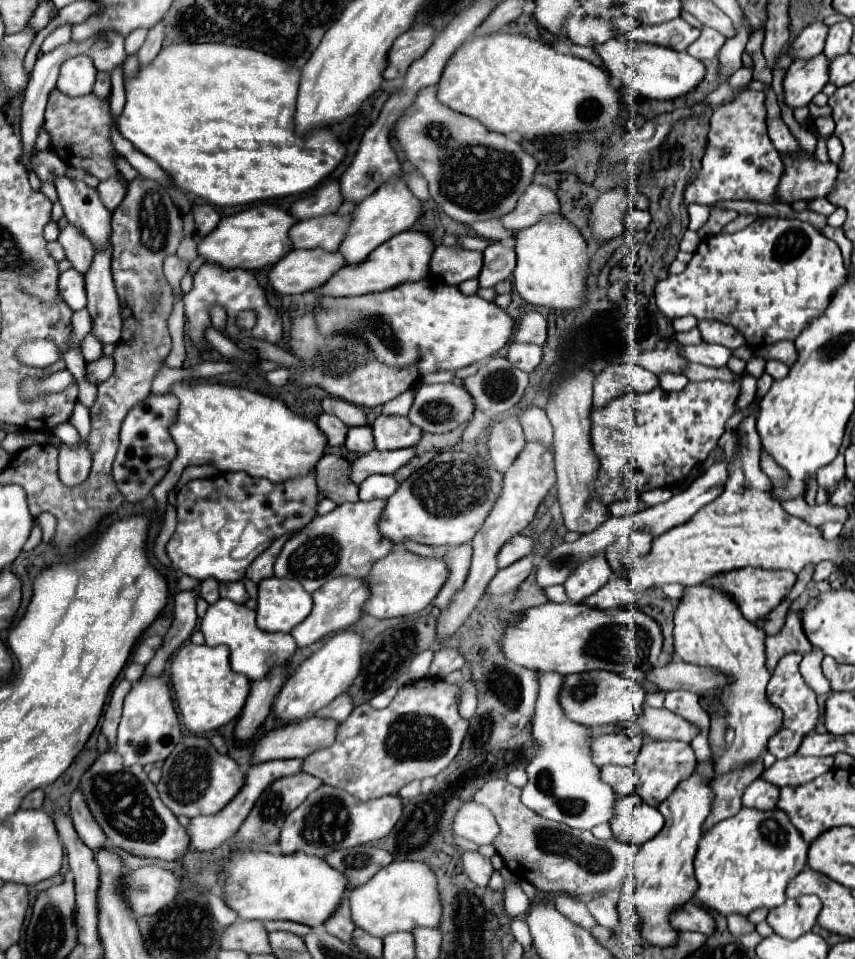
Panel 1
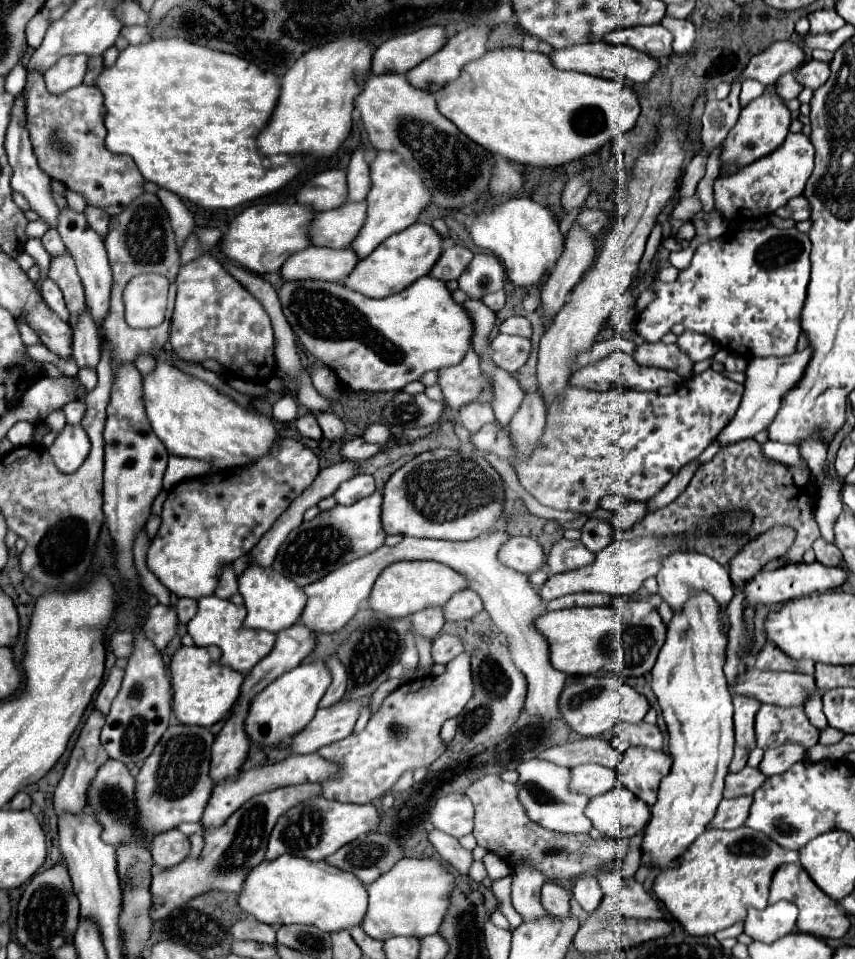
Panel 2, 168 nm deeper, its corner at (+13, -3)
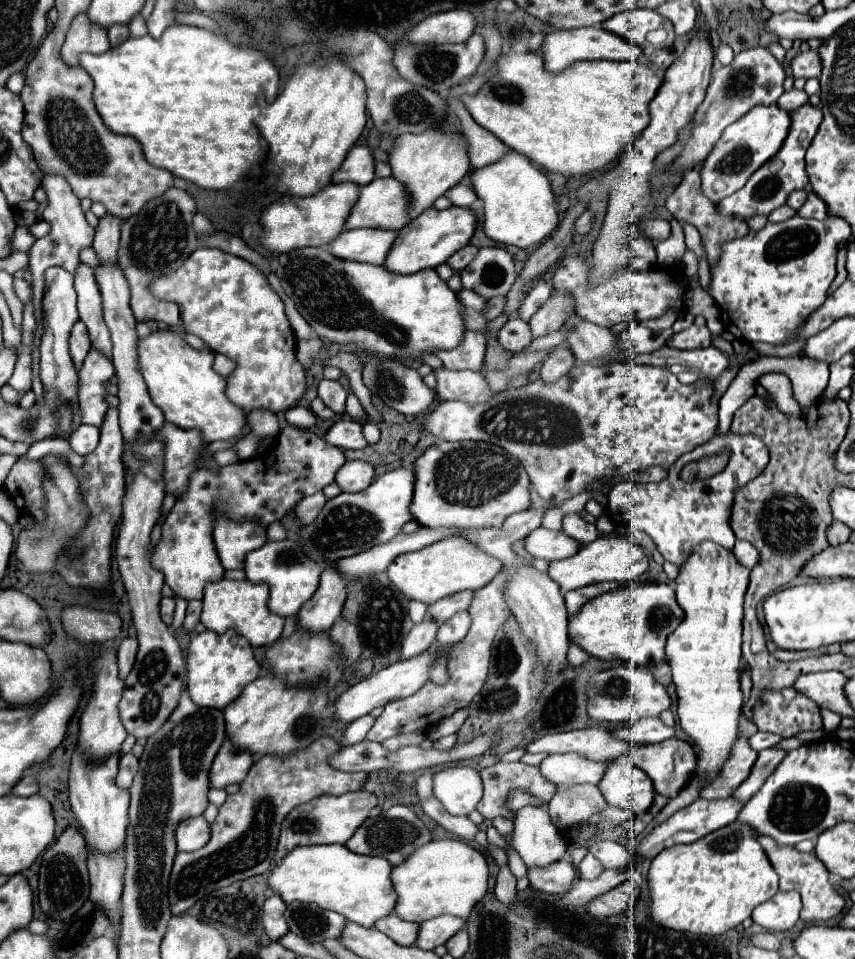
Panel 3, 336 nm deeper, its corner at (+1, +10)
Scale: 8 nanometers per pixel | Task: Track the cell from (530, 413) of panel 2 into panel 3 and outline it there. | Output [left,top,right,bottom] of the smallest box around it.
[539,348,575,384]

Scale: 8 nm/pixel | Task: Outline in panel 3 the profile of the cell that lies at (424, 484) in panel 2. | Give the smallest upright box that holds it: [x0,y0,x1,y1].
[411,442,529,528]

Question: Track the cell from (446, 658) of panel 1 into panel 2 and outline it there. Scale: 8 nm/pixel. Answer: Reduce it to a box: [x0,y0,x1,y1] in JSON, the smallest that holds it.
[431,635,463,665]

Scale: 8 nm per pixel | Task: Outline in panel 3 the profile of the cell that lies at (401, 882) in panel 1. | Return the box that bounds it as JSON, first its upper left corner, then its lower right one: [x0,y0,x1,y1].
[391,840,487,923]

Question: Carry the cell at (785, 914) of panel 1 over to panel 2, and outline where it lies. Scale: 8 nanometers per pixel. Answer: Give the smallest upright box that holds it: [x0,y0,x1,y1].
[743,901,797,943]

